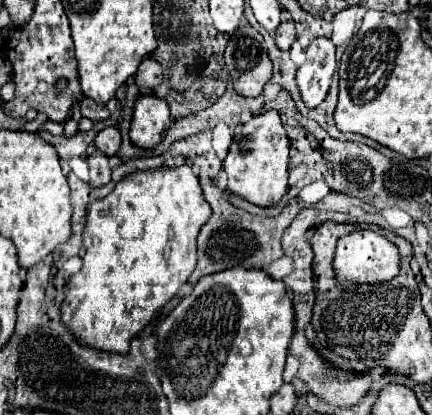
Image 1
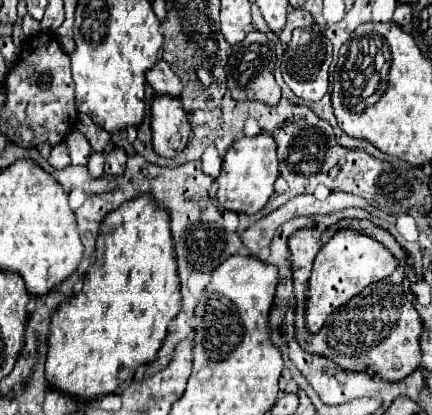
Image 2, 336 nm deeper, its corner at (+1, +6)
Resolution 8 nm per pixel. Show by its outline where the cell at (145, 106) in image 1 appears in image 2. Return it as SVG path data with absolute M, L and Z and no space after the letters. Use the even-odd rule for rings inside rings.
M157 97L151 105L153 147L161 157L175 157L187 145L191 135L189 115L177 97Z

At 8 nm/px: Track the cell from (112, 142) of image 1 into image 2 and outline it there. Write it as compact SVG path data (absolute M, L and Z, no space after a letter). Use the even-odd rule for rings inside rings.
M119 147L111 149L107 153L107 161L105 161L105 173L109 177L121 177L125 173L125 163L127 163L127 153Z

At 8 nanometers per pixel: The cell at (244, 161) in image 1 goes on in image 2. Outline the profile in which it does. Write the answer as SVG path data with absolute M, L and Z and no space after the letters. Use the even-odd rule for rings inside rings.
M259 133L255 137L241 137L235 141L225 159L223 169L217 179L217 201L223 209L233 213L257 213L265 207L269 197L273 195L273 183L279 175L277 155L275 155L275 139L267 133Z

